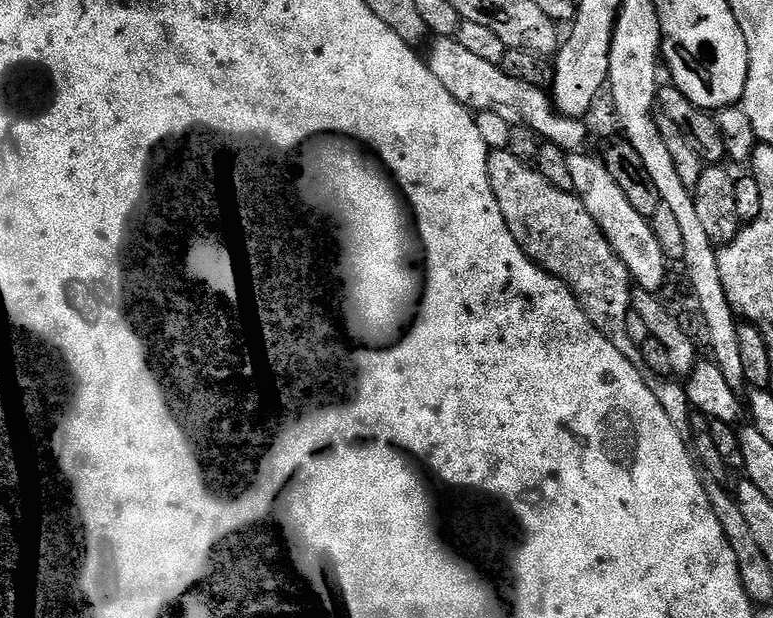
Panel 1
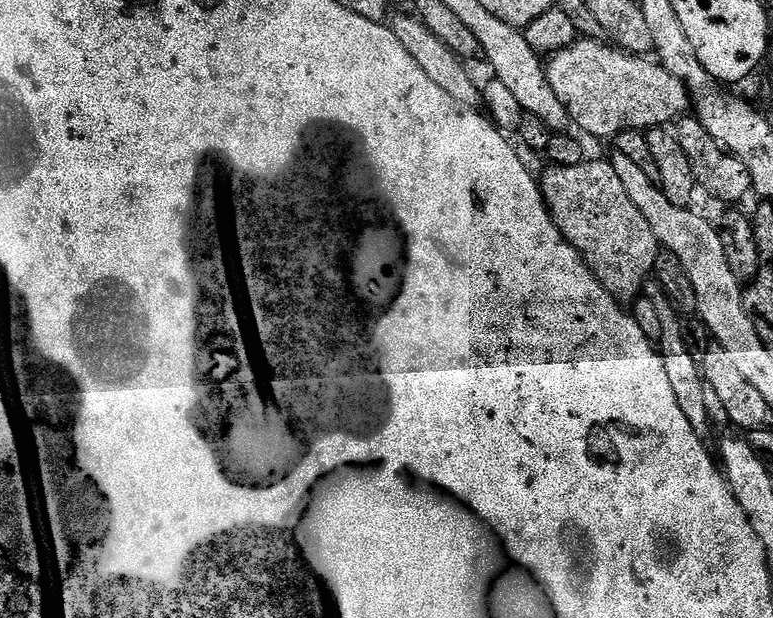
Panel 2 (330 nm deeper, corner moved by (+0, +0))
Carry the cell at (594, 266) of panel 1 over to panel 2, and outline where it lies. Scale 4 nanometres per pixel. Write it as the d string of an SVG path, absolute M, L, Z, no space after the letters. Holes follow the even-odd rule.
M585 159L578 166L548 166L538 180L540 191L544 194L544 201L549 214L554 218L558 230L571 244L580 251L588 269L598 278L600 285L611 294L615 300L621 302L635 301L644 291L656 267L656 256L662 251L662 245L657 240L650 222L642 218L642 210L630 202L630 194L626 194L626 186L622 186L622 178L614 174L614 166L607 159Z

